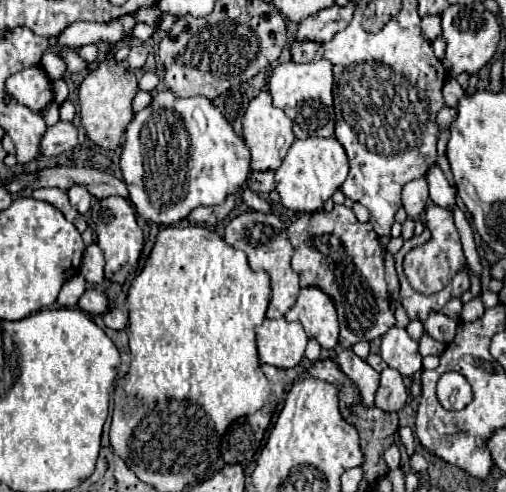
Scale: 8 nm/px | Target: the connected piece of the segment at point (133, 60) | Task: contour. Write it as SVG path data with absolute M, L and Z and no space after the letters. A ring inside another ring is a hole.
M134 45L134 47L130 49L128 59L126 59L126 67L128 67L130 71L140 69L140 67L146 63L146 57L148 57L148 51L146 51L142 45Z

